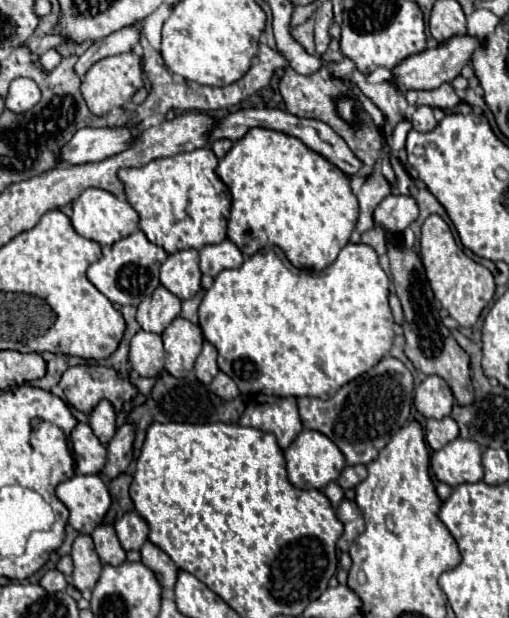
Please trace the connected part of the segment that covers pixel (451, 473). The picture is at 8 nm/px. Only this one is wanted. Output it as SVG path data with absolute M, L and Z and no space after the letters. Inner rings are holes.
M457 437L433 453L431 469L439 481L451 487L477 483L483 479L481 447L471 439Z

